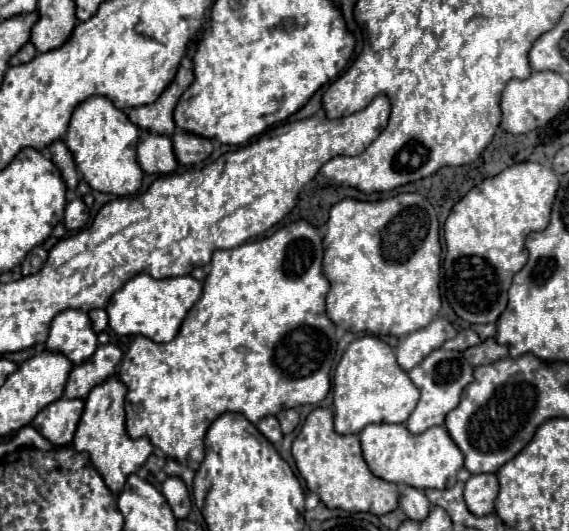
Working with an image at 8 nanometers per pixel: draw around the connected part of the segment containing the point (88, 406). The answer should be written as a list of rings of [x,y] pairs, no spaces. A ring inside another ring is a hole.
[[[108,378],[104,384],[94,386],[90,390],[88,398],[84,400],[84,414],[80,418],[80,424],[76,428],[72,446],[80,454],[88,454],[92,466],[102,474],[108,490],[118,496],[122,492],[122,486],[126,484],[126,478],[146,462],[146,458],[152,454],[152,444],[148,438],[130,438],[126,434],[126,416],[124,416],[124,398],[126,398],[126,386],[116,378]]]

